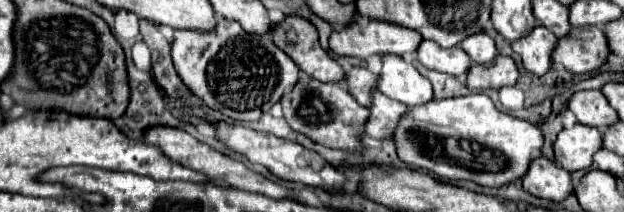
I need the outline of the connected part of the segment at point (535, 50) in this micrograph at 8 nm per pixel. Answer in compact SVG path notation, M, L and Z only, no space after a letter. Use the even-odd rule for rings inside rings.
M536 26L534 32L524 36L522 40L512 42L514 52L522 56L526 70L536 76L544 76L552 66L552 52L558 44L558 38L544 26Z

